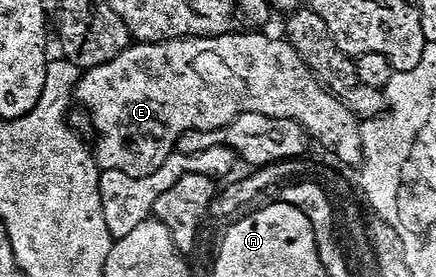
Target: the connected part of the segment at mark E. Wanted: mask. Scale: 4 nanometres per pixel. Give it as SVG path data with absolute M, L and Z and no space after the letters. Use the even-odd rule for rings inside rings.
M229 31L220 33L217 37L175 37L169 41L141 41L139 43L129 43L114 59L102 63L93 69L85 69L80 76L80 82L77 83L74 90L74 97L81 101L88 108L88 113L92 116L92 125L96 128L96 145L94 144L94 156L97 166L101 170L113 169L114 171L126 171L126 175L141 177L150 175L150 171L158 171L162 163L174 152L180 144L180 137L183 133L189 133L192 129L202 129L205 131L220 131L224 126L232 124L238 115L243 113L257 113L267 117L277 117L278 119L290 119L298 122L303 127L309 138L321 141L338 160L344 165L359 166L364 159L364 147L362 145L362 135L360 134L361 122L357 114L349 109L337 94L331 89L325 89L316 76L312 73L312 68L294 51L294 47L283 36L267 37L264 31L252 31L256 33L236 33Z

